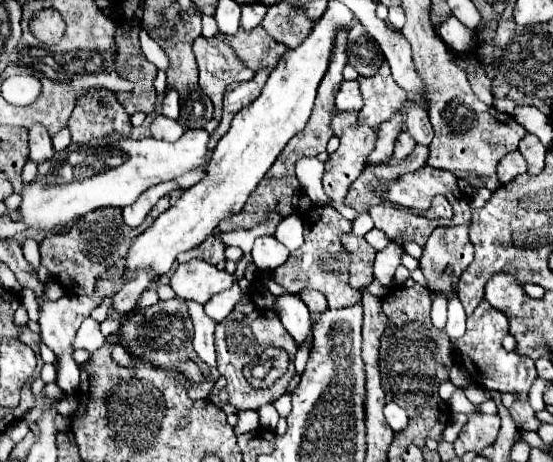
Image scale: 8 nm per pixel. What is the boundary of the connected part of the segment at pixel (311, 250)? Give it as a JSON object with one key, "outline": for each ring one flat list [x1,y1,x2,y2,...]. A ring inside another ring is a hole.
{"outline":[[330,204,314,206,304,220,304,246,288,256,288,262,274,270,274,280,280,286,316,288,328,298,328,308,346,308,360,302,360,290,348,286,348,252,340,244,340,232,350,232,352,222,346,220]]}

